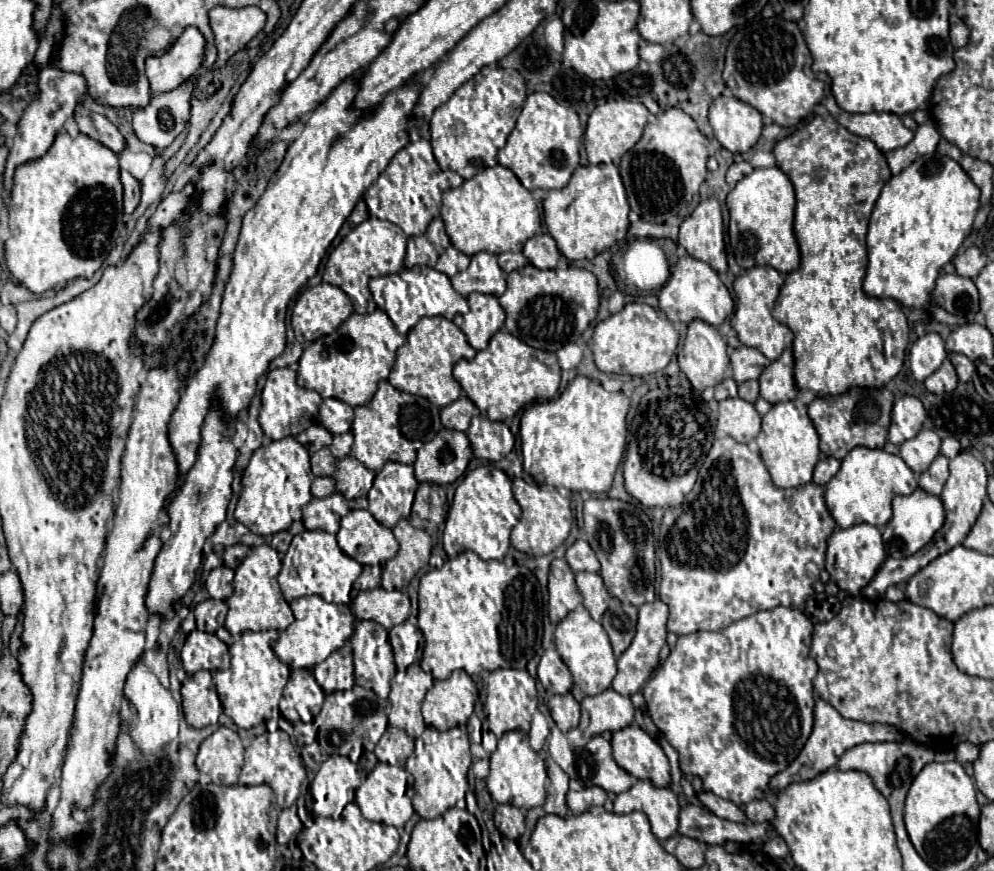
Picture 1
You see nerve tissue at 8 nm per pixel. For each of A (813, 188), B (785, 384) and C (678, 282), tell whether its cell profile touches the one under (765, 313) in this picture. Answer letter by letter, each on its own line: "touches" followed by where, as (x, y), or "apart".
A: touches (777, 319)
B: touches (781, 353)
C: touches (733, 312)

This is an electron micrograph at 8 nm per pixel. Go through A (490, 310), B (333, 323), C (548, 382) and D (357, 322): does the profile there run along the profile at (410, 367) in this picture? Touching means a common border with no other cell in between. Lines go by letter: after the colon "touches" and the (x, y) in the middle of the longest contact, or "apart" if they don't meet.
A: touches (464, 335)
B: apart
C: touches (453, 373)
D: touches (395, 357)

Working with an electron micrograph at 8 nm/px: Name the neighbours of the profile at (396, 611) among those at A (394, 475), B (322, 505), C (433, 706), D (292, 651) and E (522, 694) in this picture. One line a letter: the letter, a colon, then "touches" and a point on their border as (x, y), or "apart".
A: apart
B: apart
C: apart
D: touches (352, 612)
E: apart

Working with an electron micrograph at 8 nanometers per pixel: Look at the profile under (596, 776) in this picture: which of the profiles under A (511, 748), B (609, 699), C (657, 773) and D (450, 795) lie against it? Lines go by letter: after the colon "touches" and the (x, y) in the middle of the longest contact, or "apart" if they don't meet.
A: apart
B: touches (588, 740)
C: touches (619, 764)
D: apart

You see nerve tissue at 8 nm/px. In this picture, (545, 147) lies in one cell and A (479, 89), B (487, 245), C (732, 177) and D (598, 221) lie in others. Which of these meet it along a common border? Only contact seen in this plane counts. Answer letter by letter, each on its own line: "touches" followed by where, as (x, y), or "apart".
A: touches (513, 128)
B: touches (517, 177)
C: apart
D: touches (566, 184)

